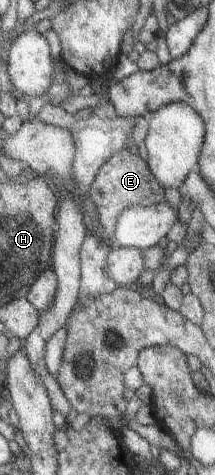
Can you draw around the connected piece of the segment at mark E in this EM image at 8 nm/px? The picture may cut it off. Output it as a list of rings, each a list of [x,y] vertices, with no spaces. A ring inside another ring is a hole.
[[[127,149],[117,152],[99,170],[93,186],[91,186],[91,198],[95,200],[97,214],[99,214],[99,226],[107,234],[107,238],[113,239],[117,228],[119,216],[122,216],[125,208],[139,204],[140,206],[159,206],[165,203],[165,190],[155,176],[151,174],[148,162],[145,162],[139,154],[133,154]]]

